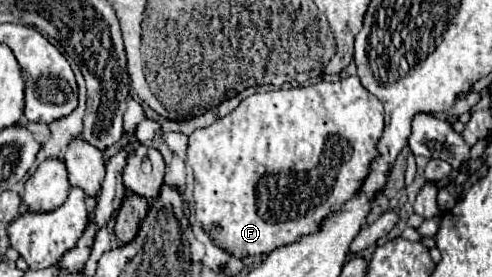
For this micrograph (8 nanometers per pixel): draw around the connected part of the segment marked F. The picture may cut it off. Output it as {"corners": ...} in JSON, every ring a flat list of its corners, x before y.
{"corners":[[345,77,335,83,321,81,311,87,295,87,295,89,279,89,279,91,267,91,267,93,257,93,239,103,235,111,225,115,223,119,217,119,211,127,197,129,189,137,189,147,187,147,187,163,193,167,195,175,195,215,197,221,201,223,203,231,211,237,215,245,221,245,229,255,237,259,245,259,251,255,261,255,269,253,281,245,297,241,305,233,315,233,317,225,323,217,339,209,345,201,349,201,357,191,359,183,367,177,369,173,369,163,377,155,377,141,383,131,383,105,381,101,371,95,367,89,363,89,359,77]]}

